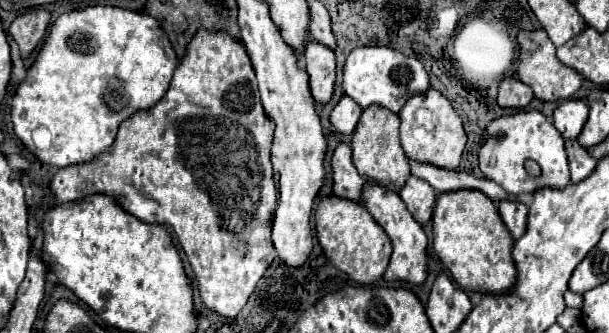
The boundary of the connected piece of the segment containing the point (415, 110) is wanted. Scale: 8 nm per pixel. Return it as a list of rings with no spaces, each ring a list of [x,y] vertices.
[[[430,88],[424,94],[412,96],[404,104],[404,110],[400,110],[400,120],[400,144],[406,158],[446,170],[458,168],[466,146],[466,132],[462,128],[462,118],[438,90]]]

